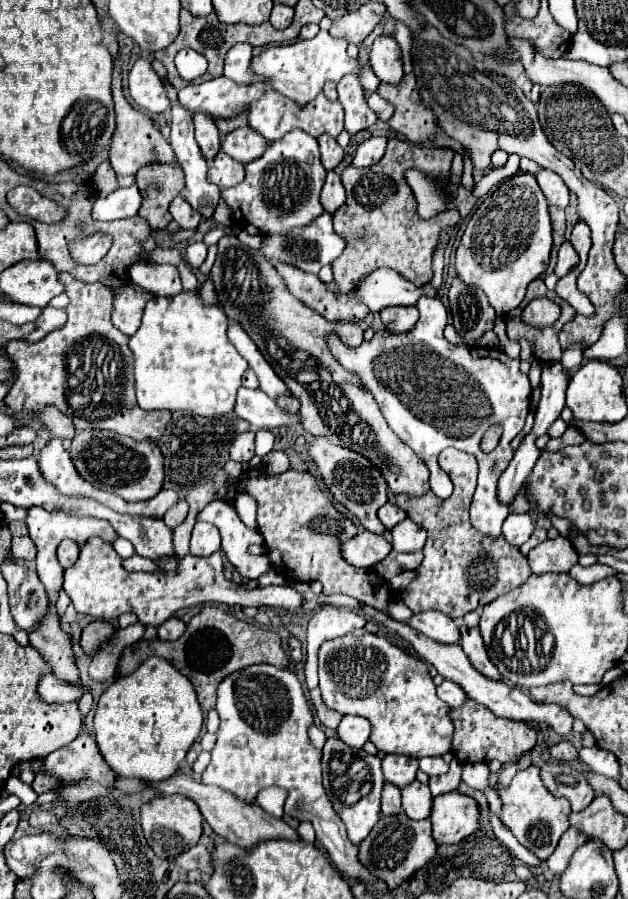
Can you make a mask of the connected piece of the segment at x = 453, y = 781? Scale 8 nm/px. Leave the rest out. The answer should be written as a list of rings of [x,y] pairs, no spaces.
[[[456,758],[450,762],[450,768],[446,774],[440,774],[440,776],[432,776],[428,786],[430,786],[430,792],[432,796],[440,796],[440,794],[446,794],[446,792],[454,792],[458,788],[462,780],[462,762],[458,762]]]

